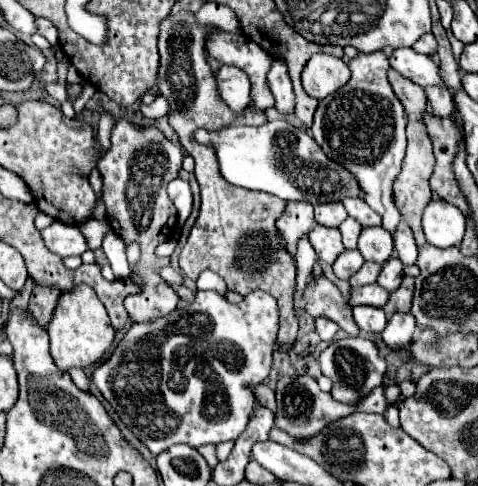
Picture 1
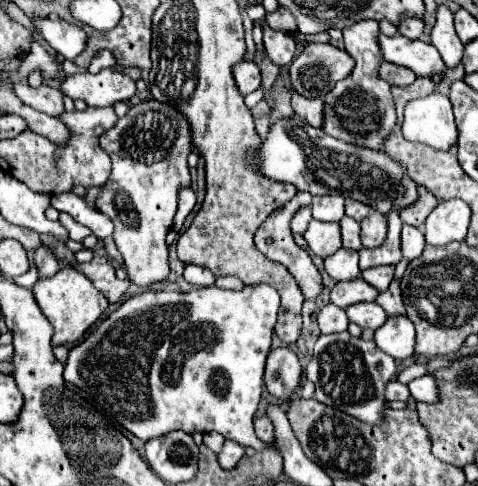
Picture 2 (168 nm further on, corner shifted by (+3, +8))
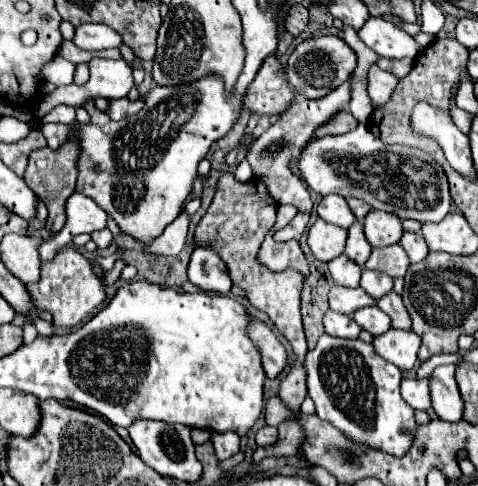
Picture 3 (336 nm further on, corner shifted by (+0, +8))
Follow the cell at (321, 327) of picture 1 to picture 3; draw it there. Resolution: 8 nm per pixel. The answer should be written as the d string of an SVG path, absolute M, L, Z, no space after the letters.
M334 310L326 312L324 326L326 326L326 334L338 336L338 338L358 338L358 334L362 330L350 316L334 312Z

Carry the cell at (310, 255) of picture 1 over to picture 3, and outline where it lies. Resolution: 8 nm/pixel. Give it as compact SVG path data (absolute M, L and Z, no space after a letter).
M352 76L340 84L336 90L332 90L332 94L318 98L318 100L296 100L280 118L274 126L270 126L260 138L256 138L250 144L250 150L246 154L248 164L252 166L254 176L260 176L260 180L264 180L270 196L278 202L278 204L292 204L296 206L300 212L310 212L312 210L312 200L310 200L310 192L306 190L304 180L294 174L294 170L290 170L292 160L296 160L300 156L300 152L304 150L304 144L308 144L308 140L312 140L314 132L328 124L328 120L332 120L332 116L336 116L348 102L350 102L350 94L352 94Z

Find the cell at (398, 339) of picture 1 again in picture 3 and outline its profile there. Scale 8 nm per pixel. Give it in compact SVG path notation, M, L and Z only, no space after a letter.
M390 328L386 334L374 338L374 348L384 360L390 360L390 364L396 364L400 370L408 372L416 366L420 338L412 334L412 330Z

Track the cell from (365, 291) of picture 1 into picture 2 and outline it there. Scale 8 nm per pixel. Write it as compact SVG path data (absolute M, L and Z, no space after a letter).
M363 278L349 280L349 282L337 282L331 290L331 302L339 308L357 304L357 302L373 302L377 298L377 290L371 284L365 284Z

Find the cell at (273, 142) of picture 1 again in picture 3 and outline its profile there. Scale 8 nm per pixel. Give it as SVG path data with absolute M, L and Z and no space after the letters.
M360 122L348 134L308 142L298 158L298 172L316 194L356 196L376 210L394 212L398 218L418 220L420 224L440 222L452 206L446 174L432 156L412 146L382 144L368 130L366 122Z

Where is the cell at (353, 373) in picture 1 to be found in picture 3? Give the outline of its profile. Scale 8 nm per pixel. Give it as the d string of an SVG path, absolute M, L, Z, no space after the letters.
M322 334L316 348L306 354L306 372L308 372L308 394L316 404L316 414L320 420L326 420L332 426L340 428L340 432L344 432L344 436L348 436L348 440L352 440L354 444L366 444L368 448L376 448L392 456L404 456L404 452L408 452L418 422L414 420L414 410L400 396L402 372L394 364L380 360L372 344Z

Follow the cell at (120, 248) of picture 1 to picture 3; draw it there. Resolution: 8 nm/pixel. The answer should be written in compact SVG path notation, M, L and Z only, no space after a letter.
M74 192L68 198L66 214L68 214L68 220L66 220L64 228L60 230L60 234L40 246L42 260L52 260L56 256L58 248L68 244L74 238L74 234L82 234L82 232L90 234L90 232L106 228L108 214L92 198L88 198L84 194Z

